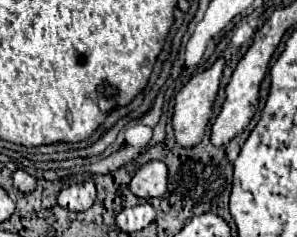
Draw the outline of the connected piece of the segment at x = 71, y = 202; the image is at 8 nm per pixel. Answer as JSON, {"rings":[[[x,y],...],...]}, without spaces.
{"rings":[[[82,182],[82,184],[72,184],[66,190],[58,194],[58,204],[66,210],[72,212],[84,212],[88,210],[96,200],[96,188],[94,182]]]}

